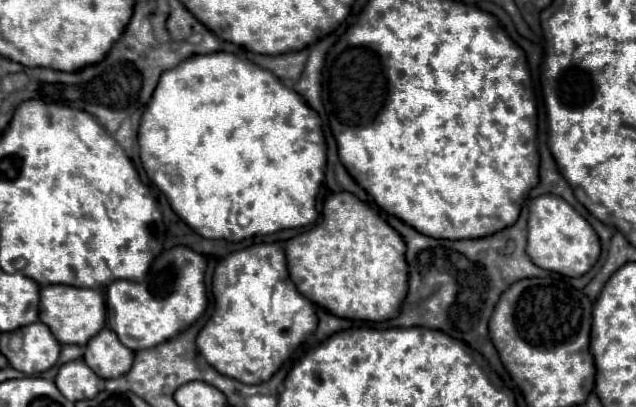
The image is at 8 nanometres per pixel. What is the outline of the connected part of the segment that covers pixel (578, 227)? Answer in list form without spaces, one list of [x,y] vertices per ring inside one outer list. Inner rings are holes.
[[[541,195],[529,203],[527,223],[527,255],[541,269],[561,273],[565,277],[585,275],[599,259],[601,245],[593,227],[561,197]]]

